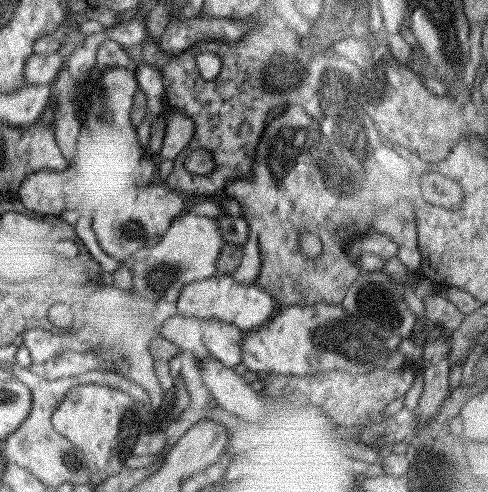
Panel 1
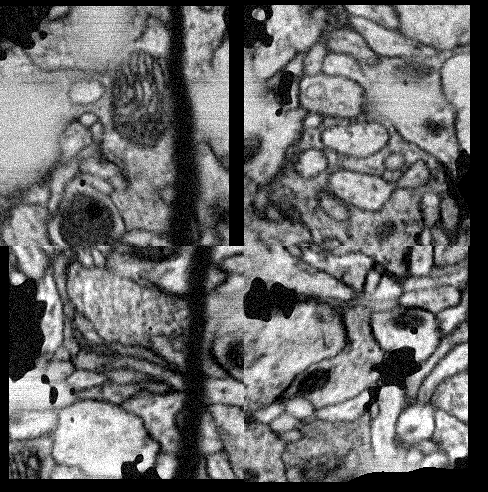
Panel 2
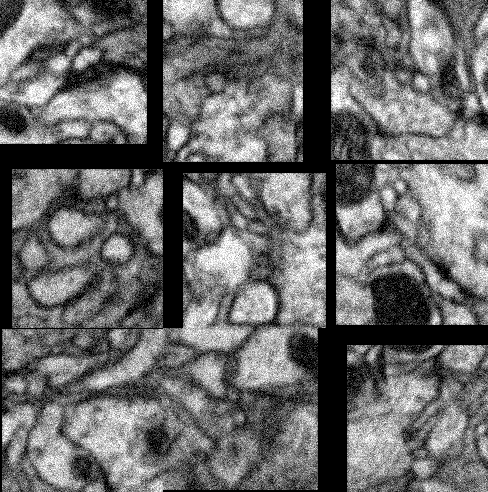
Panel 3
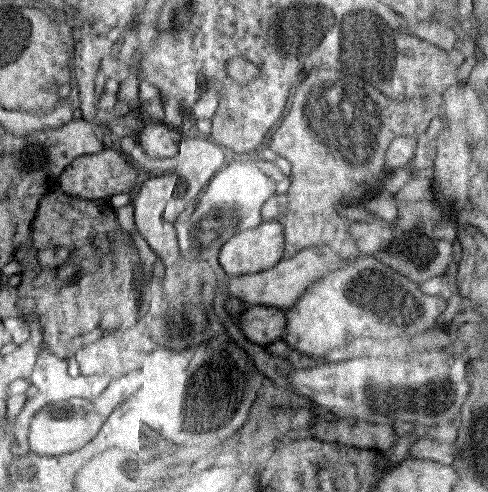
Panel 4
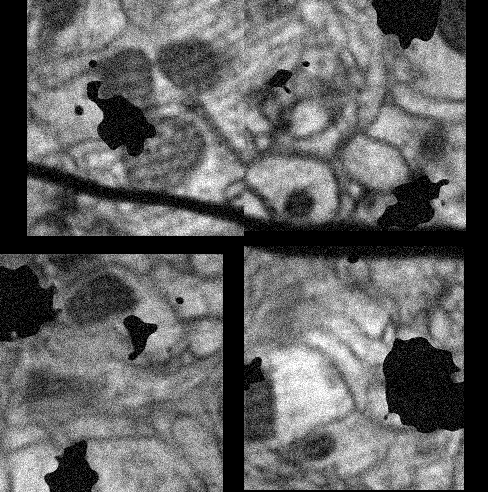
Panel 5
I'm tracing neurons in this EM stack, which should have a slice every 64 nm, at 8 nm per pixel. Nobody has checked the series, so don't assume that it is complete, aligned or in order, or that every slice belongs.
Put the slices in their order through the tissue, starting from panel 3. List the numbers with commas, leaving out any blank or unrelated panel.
3, 2, 1, 5, 4

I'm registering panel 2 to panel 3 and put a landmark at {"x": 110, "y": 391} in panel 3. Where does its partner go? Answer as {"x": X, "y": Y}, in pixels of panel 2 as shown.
{"x": 307, "y": 297}

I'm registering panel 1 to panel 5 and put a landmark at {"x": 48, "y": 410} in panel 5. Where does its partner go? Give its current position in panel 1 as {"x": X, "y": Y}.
{"x": 366, "y": 461}

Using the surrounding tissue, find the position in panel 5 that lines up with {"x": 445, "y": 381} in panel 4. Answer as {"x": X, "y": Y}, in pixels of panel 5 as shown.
{"x": 34, "y": 369}

